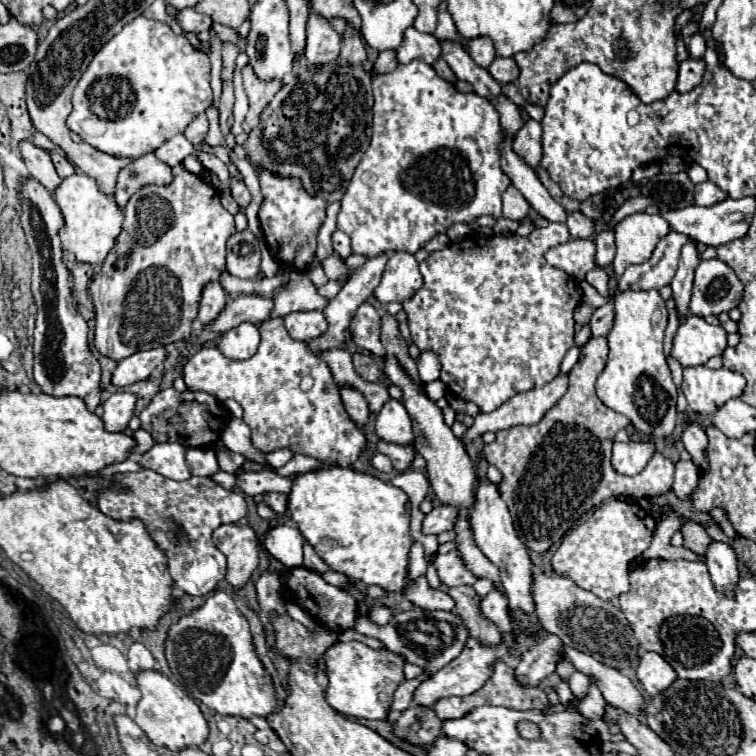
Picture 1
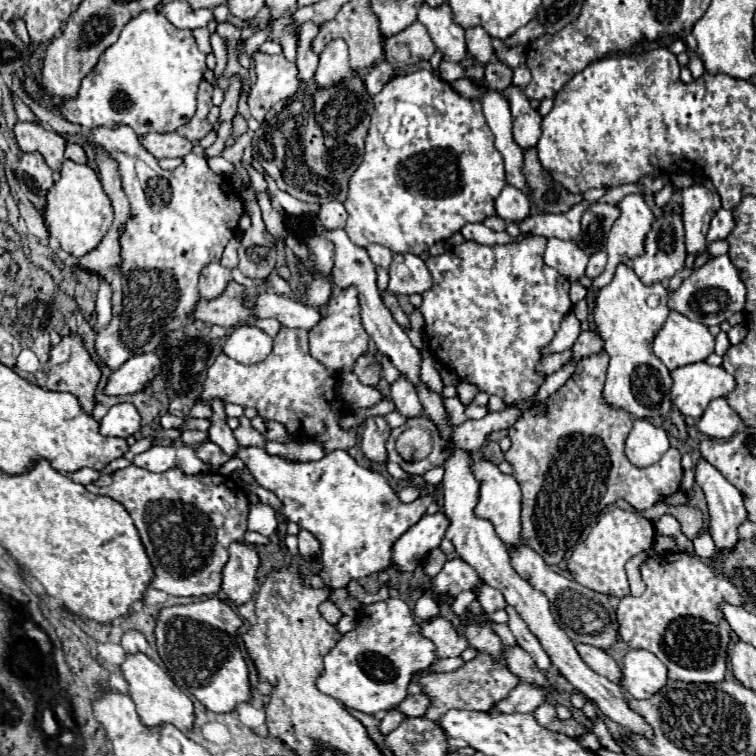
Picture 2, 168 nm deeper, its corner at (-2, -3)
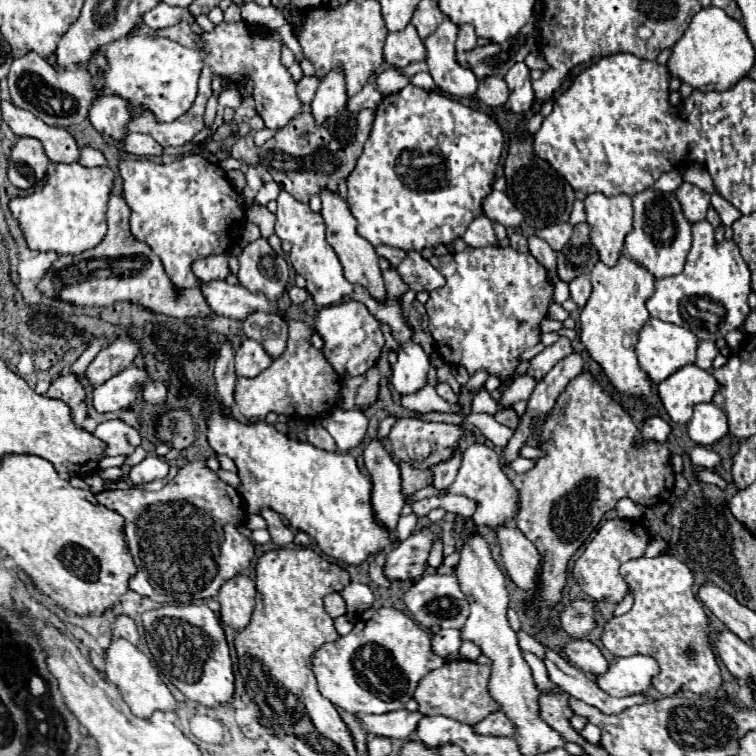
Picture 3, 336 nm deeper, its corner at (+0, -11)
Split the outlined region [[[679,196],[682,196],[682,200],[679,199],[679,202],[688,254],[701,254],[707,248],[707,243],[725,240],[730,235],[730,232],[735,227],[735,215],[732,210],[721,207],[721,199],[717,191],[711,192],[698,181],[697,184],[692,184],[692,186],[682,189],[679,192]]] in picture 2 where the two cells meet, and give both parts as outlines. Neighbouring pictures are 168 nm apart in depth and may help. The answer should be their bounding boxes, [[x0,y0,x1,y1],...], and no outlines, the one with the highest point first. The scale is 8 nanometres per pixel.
[[679,181,721,254],[706,208,735,243]]

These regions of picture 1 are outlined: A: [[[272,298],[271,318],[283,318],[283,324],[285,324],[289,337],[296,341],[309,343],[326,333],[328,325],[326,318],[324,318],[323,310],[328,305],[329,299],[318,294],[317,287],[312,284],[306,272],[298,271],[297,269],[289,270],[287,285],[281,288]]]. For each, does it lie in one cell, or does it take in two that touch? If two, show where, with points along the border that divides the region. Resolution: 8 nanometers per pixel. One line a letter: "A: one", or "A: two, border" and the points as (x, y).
A: two, border (322, 311), (298, 310), (289, 312), (283, 318)

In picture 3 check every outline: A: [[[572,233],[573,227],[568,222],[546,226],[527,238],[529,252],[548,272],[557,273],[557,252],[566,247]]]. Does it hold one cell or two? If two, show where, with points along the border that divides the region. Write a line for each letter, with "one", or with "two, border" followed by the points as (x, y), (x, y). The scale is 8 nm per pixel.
A: two, border (534, 235), (541, 237), (556, 253)

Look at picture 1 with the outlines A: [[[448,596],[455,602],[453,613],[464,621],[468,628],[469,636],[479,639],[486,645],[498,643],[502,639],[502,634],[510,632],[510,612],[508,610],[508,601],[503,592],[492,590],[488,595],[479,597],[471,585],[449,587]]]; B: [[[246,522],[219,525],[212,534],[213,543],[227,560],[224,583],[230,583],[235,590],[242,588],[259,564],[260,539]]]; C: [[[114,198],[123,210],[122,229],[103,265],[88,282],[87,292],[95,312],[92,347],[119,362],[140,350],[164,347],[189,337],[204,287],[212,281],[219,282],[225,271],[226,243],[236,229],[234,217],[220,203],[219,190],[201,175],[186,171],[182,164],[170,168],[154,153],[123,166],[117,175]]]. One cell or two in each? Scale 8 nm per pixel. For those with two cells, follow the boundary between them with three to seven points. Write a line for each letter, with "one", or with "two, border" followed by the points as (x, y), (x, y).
A: two, border (481, 598), (479, 600), (481, 612), (495, 625), (501, 634)
B: one
C: two, border (171, 168), (172, 177), (168, 184), (149, 184), (143, 186), (127, 201), (124, 209)

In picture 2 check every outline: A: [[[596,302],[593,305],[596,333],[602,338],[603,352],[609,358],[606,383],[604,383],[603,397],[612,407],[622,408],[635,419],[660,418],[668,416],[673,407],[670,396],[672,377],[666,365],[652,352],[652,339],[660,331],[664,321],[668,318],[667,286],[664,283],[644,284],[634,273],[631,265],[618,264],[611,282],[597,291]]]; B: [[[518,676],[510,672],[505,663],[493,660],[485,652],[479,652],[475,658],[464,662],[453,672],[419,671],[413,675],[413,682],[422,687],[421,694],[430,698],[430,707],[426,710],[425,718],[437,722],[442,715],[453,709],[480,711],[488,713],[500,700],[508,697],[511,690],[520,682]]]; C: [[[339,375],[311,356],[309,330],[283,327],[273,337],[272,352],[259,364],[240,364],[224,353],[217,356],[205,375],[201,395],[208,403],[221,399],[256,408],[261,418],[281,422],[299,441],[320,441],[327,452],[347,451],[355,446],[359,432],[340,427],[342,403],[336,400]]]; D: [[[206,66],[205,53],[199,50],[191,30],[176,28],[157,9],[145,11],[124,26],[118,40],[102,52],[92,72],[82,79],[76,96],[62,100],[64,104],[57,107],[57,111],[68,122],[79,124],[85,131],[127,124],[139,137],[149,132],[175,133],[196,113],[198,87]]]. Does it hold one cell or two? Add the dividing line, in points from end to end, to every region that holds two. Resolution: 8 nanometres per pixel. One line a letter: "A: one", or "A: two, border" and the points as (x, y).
A: one
B: one
C: one
D: one

